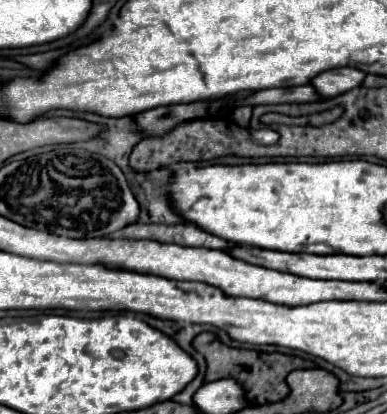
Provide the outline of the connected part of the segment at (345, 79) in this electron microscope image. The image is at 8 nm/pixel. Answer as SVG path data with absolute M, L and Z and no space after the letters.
M335 68L335 70L327 70L319 76L315 76L311 84L323 98L331 98L331 96L339 96L343 92L349 92L355 86L359 88L363 84L365 76L367 74L357 68Z

